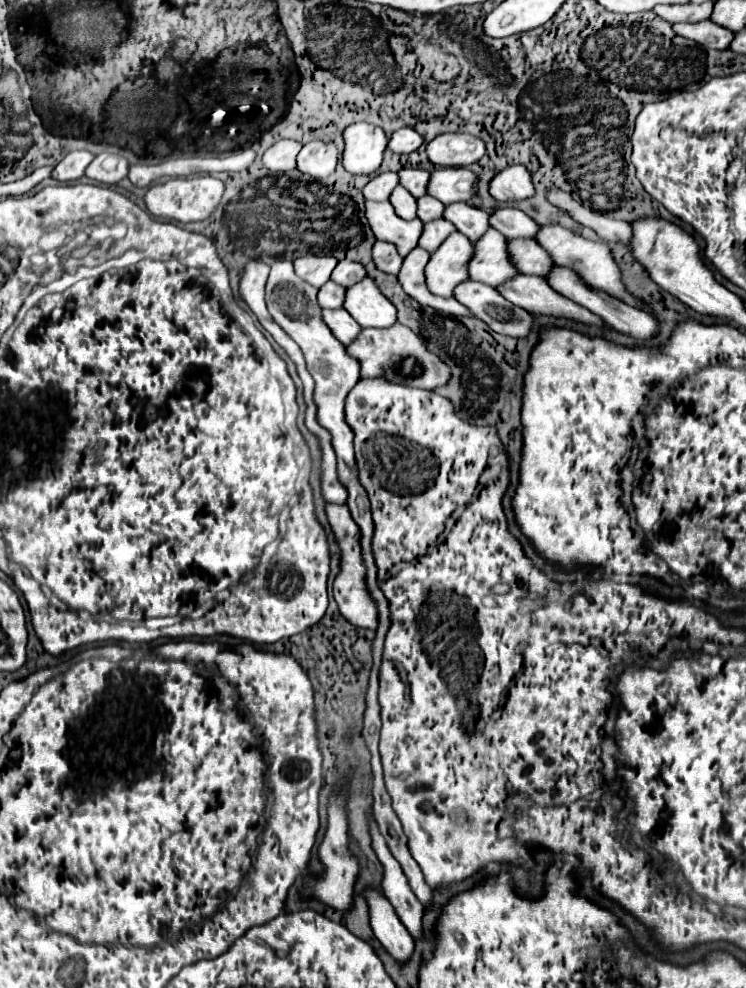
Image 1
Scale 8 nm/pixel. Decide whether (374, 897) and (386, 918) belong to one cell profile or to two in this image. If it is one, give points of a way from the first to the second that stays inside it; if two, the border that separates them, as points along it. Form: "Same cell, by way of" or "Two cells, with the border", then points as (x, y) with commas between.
Same cell, by way of (380, 908)

